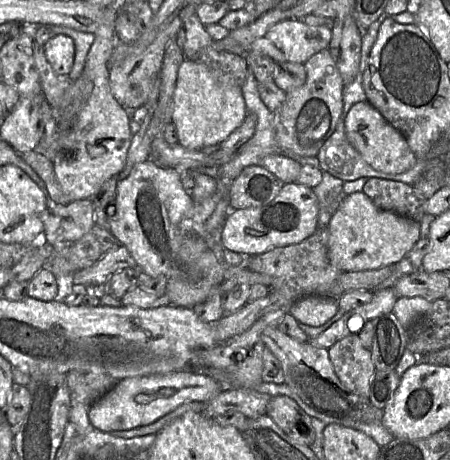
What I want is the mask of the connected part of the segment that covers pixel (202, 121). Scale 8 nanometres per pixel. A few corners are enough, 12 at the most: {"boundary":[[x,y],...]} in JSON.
{"boundary":[[179,67],[172,123],[191,150],[220,144],[248,112],[242,87]]}

